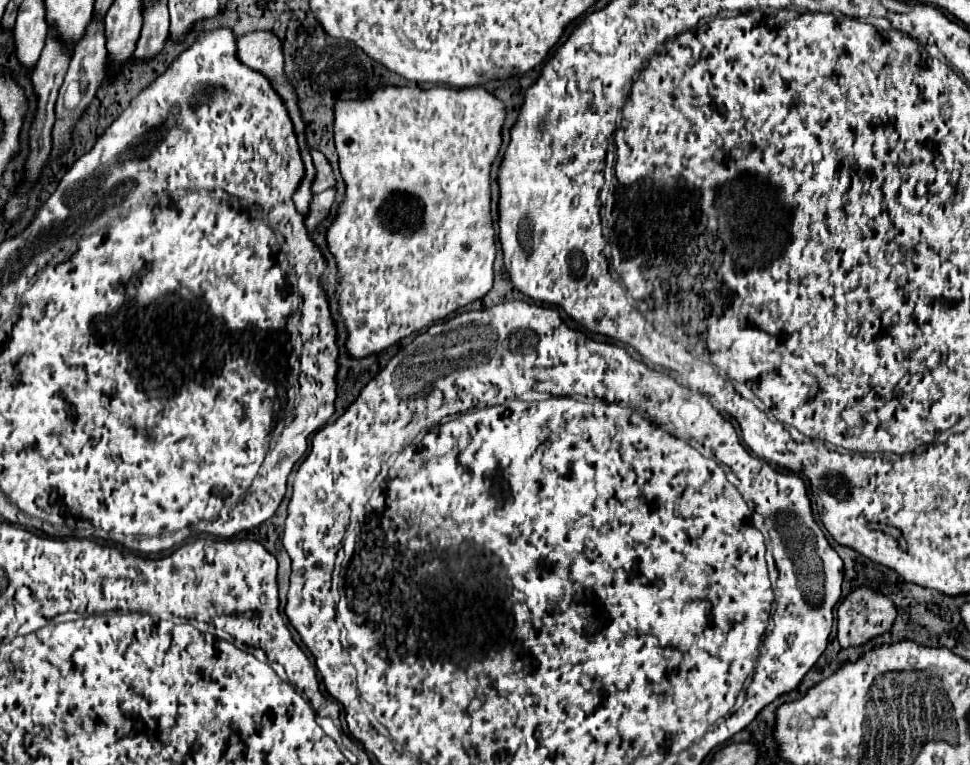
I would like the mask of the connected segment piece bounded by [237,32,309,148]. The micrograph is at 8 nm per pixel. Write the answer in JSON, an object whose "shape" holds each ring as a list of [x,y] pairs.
{"shape":[[[249,32],[237,40],[237,56],[247,66],[261,70],[271,82],[273,88],[285,98],[289,114],[293,114],[293,126],[297,130],[297,140],[303,144],[303,148],[309,148],[307,136],[305,136],[305,122],[301,118],[301,110],[297,104],[297,94],[293,84],[287,80],[283,66],[283,50],[281,40],[273,32]]]}

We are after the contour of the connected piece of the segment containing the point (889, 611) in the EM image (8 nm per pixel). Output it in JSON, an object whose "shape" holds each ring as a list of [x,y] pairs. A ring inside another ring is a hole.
{"shape":[[[859,586],[855,590],[851,590],[839,604],[837,608],[837,638],[839,638],[839,644],[843,648],[847,646],[861,646],[865,644],[867,640],[871,640],[873,636],[877,634],[883,634],[889,630],[889,626],[893,624],[895,620],[895,604],[885,596],[885,594],[879,594],[877,590],[869,588],[869,586]]]}

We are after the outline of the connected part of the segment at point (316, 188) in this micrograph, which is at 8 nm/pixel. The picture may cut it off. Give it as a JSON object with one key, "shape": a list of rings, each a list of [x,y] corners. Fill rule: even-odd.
{"shape":[[[311,150],[311,156],[313,156],[315,170],[317,170],[317,178],[313,182],[313,194],[323,192],[327,188],[333,188],[335,186],[335,174],[333,174],[333,168],[331,168],[329,160],[325,158],[325,154],[317,152],[317,150]]]}

